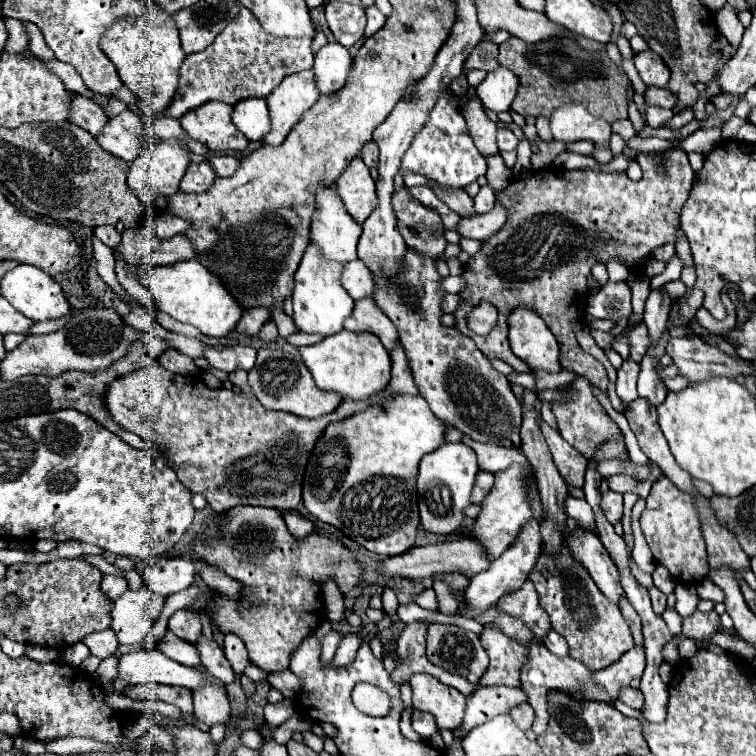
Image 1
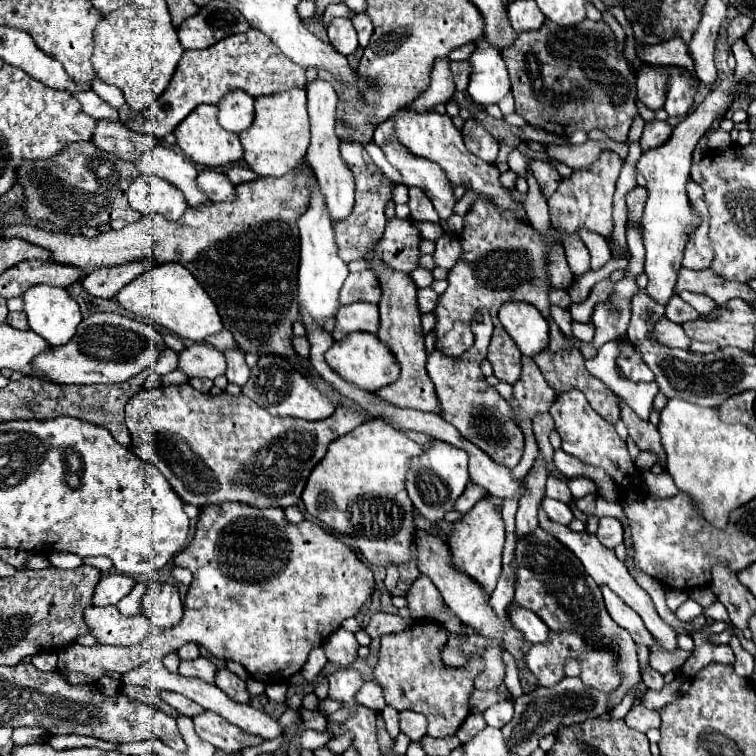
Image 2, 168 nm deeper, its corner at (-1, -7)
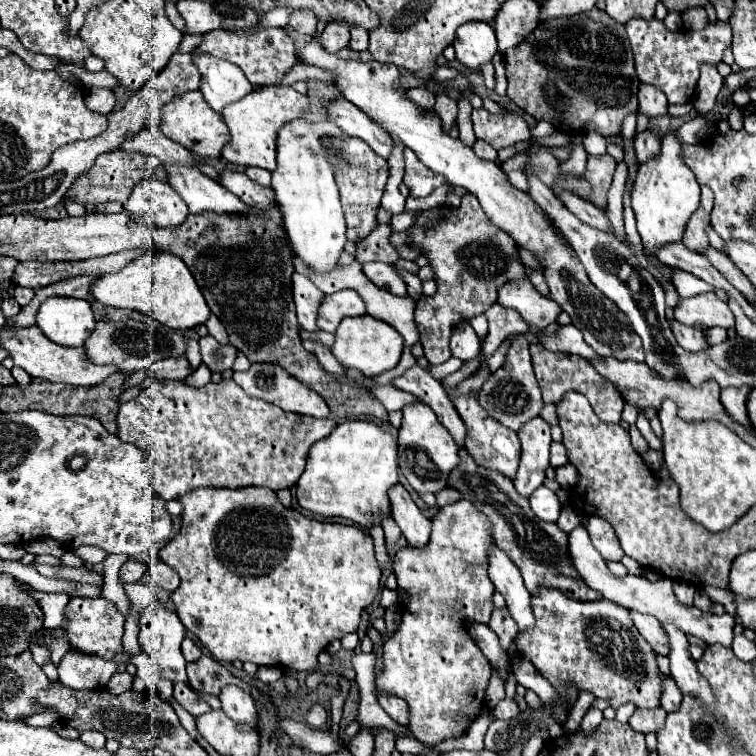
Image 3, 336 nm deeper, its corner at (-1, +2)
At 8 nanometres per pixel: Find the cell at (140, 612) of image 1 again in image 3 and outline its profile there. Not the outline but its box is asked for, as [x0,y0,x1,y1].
[65,597,125,657]

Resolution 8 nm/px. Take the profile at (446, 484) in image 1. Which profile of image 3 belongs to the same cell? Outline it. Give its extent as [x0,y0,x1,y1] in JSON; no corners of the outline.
[399,401,461,493]

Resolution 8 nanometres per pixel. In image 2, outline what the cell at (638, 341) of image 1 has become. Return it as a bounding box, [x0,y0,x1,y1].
[655,318,691,348]

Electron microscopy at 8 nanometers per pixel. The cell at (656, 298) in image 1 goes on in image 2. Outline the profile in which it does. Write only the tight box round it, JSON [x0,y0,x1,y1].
[637,76,749,304]

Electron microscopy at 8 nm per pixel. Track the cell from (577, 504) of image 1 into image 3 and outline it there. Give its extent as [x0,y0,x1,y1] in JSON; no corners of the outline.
[529,485,561,521]

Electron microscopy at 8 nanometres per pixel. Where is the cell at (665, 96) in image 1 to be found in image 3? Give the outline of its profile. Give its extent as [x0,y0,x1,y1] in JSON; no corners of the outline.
[625,19,731,105]

